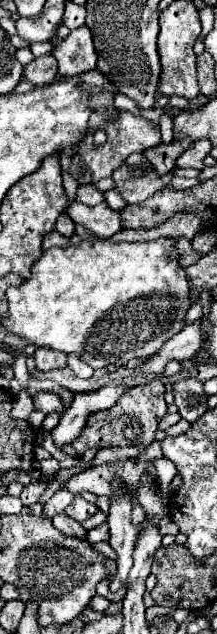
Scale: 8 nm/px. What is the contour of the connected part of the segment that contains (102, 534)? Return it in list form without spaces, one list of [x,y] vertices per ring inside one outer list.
[[[106,523],[91,529],[87,532],[87,540],[93,544],[97,542],[108,542],[109,541],[109,528]]]

